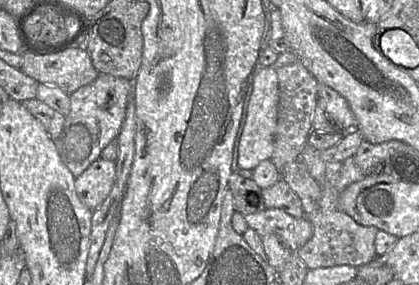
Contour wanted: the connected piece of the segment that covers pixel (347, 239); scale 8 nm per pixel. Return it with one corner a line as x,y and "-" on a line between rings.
349,157
343,161
327,162
325,167
325,180
321,187
321,199
318,207
305,218
312,224
311,238
297,250
299,258
309,269
348,265
359,267
374,260
375,238
379,231
374,226
364,226
357,223
351,216
343,212
339,206
339,195
349,185
362,180
366,175
356,165
354,158

